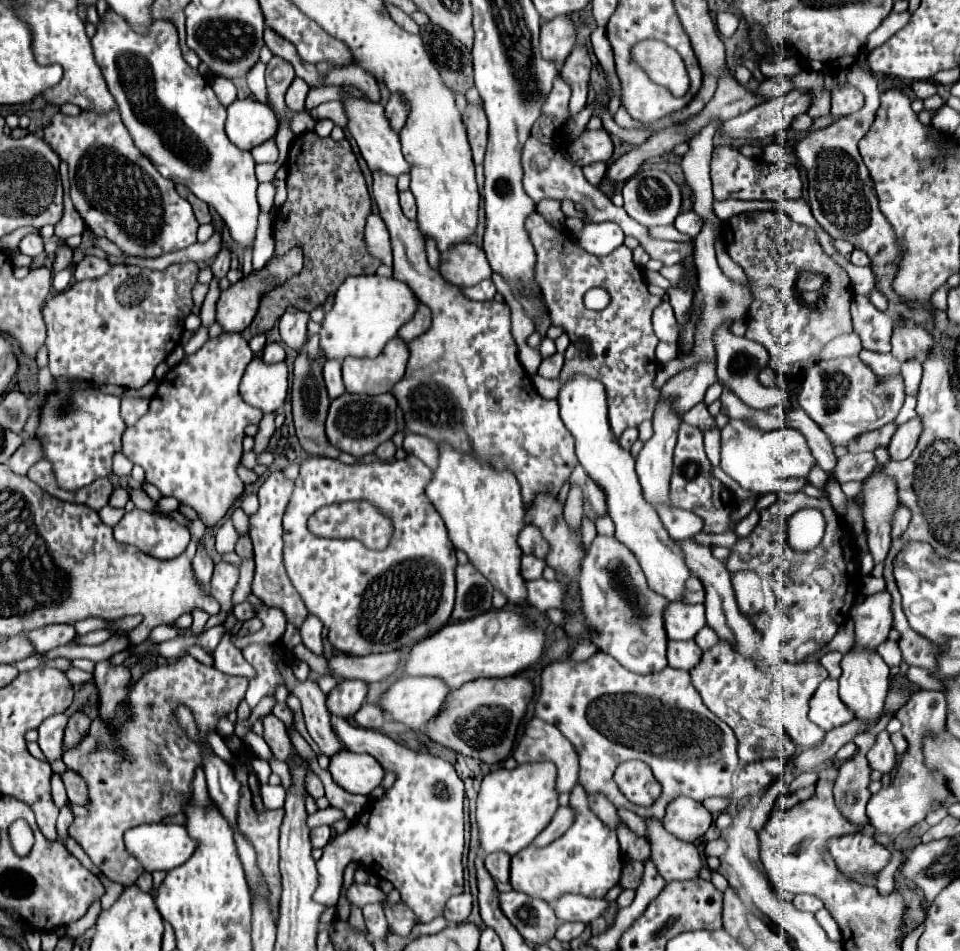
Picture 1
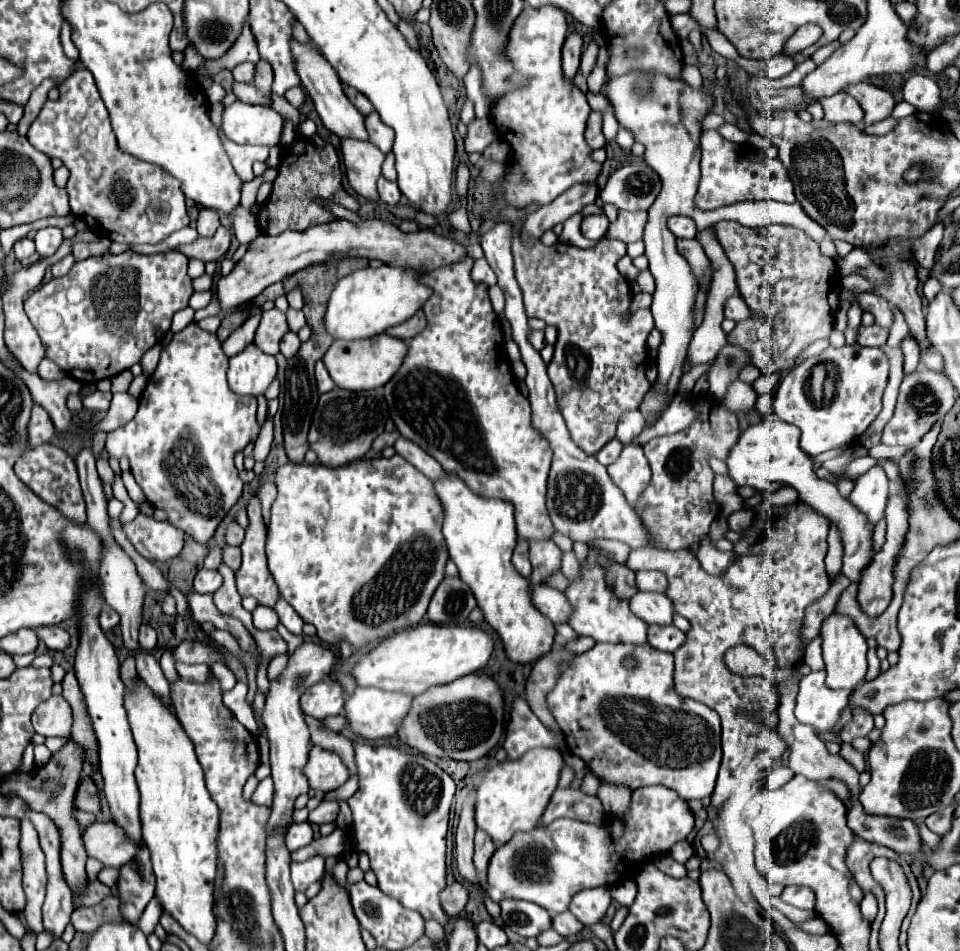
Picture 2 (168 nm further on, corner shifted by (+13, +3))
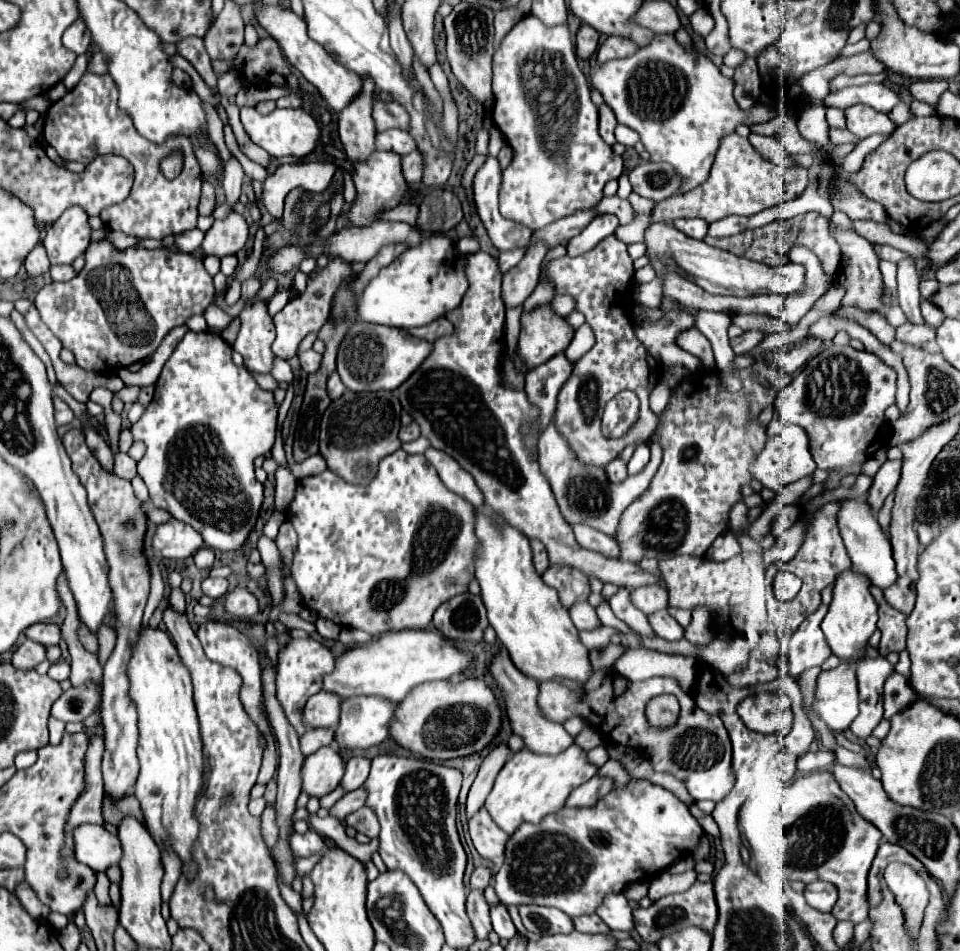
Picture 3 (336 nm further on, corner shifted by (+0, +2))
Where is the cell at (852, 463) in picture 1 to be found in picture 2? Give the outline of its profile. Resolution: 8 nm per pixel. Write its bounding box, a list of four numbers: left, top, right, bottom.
[847,456,877,478]

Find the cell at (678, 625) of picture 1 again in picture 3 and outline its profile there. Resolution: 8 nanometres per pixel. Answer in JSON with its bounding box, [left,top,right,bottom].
[632,585,668,615]

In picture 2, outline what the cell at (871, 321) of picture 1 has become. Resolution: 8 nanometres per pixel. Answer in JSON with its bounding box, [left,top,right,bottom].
[857,324,889,346]

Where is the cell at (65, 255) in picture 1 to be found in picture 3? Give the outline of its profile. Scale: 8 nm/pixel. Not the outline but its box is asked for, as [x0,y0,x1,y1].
[44,207,90,265]

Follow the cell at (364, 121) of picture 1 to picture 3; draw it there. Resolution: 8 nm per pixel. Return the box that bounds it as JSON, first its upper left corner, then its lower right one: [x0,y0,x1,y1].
[254,3,362,113]

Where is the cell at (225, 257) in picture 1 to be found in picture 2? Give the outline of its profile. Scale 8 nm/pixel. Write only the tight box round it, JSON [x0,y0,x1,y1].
[178,226,231,262]

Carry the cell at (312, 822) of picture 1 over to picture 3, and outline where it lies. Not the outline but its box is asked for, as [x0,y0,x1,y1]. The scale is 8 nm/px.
[330,787,366,819]

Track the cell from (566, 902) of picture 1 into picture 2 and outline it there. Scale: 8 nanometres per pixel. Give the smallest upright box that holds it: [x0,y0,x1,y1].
[569,888,611,926]

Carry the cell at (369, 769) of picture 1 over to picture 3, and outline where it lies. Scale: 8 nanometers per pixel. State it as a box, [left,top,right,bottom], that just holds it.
[302,747,344,797]

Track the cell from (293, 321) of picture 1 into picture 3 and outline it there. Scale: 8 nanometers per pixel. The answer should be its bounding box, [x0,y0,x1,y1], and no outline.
[298,349,322,373]

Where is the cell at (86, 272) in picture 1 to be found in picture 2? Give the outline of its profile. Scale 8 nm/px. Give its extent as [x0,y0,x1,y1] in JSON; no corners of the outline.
[51,256,75,278]

